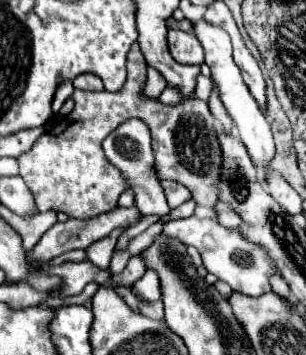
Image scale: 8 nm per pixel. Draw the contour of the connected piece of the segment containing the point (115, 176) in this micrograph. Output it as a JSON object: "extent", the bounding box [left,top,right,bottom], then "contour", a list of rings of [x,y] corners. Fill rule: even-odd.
{"extent":[17,42,221,218],"contour":[[[135,42],[127,54],[127,80],[123,84],[123,88],[119,92],[83,92],[83,90],[75,90],[73,92],[73,100],[75,100],[75,108],[69,116],[65,116],[57,126],[53,126],[49,132],[45,132],[43,136],[37,138],[37,142],[33,144],[31,150],[27,150],[25,154],[21,154],[17,158],[19,162],[19,176],[27,182],[33,198],[35,198],[35,206],[39,206],[39,212],[47,212],[47,210],[55,210],[55,212],[65,212],[69,218],[95,218],[103,212],[111,212],[117,208],[117,200],[119,194],[123,190],[129,190],[125,178],[121,176],[121,172],[107,162],[101,142],[123,122],[127,122],[129,118],[139,118],[147,124],[147,128],[151,130],[151,138],[153,138],[153,154],[155,154],[155,170],[157,176],[161,180],[175,180],[183,186],[187,186],[193,194],[195,204],[205,206],[215,210],[217,202],[219,202],[219,170],[221,170],[221,150],[219,150],[219,140],[217,140],[217,132],[215,132],[215,122],[213,116],[209,112],[209,106],[199,100],[199,98],[187,98],[185,102],[179,102],[177,106],[165,106],[159,100],[151,100],[141,96],[141,88],[145,84],[147,78],[147,62],[141,54],[139,44]]]}

